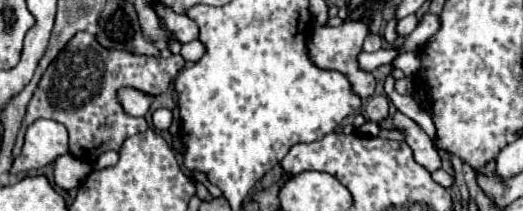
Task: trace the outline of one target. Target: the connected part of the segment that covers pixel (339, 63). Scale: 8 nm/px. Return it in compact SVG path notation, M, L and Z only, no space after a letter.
M351 21L339 27L317 27L311 35L311 39L307 41L307 57L313 61L313 65L317 65L319 69L333 69L333 71L341 71L349 77L353 91L359 97L369 97L375 91L375 79L371 73L361 71L357 67L357 55L361 51L361 45L365 41L369 33L369 21Z

